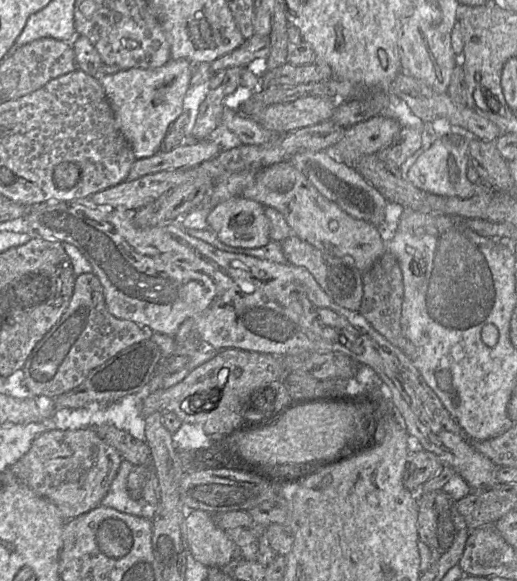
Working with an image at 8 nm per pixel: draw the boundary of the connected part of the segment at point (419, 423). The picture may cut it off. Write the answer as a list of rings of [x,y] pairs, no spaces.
[[[51,200],[30,206],[28,213],[23,219],[26,223],[26,234],[30,235],[32,238],[41,239],[48,242],[67,243],[78,249],[78,251],[90,263],[92,273],[99,279],[103,288],[106,308],[108,312],[115,318],[134,322],[138,325],[147,327],[154,333],[160,333],[171,337],[175,336],[179,326],[186,319],[191,318],[194,321],[199,342],[205,342],[216,350],[234,348],[250,352],[273,354],[276,356],[295,355],[303,352],[333,352],[346,355],[353,359],[356,363],[367,365],[375,370],[375,372],[382,379],[384,395],[387,401],[389,401],[391,407],[403,423],[407,433],[416,437],[421,443],[423,449],[436,454],[444,466],[452,467],[455,471],[455,474],[460,475],[468,483],[472,490],[489,488],[496,483],[499,483],[496,477],[498,465],[496,465],[487,456],[479,452],[471,444],[471,439],[465,434],[459,423],[444,407],[435,392],[427,385],[422,375],[413,364],[412,360],[405,355],[403,351],[393,346],[384,336],[377,332],[358,311],[353,312],[335,304],[320,288],[314,277],[306,269],[289,263],[279,264],[267,260],[260,260],[251,256],[220,251],[210,244],[189,236],[186,234],[185,229],[174,224],[165,224],[150,228],[138,228],[132,219],[133,214],[135,214],[133,212],[134,211],[117,211],[110,206],[88,208],[79,202],[61,202]]]

